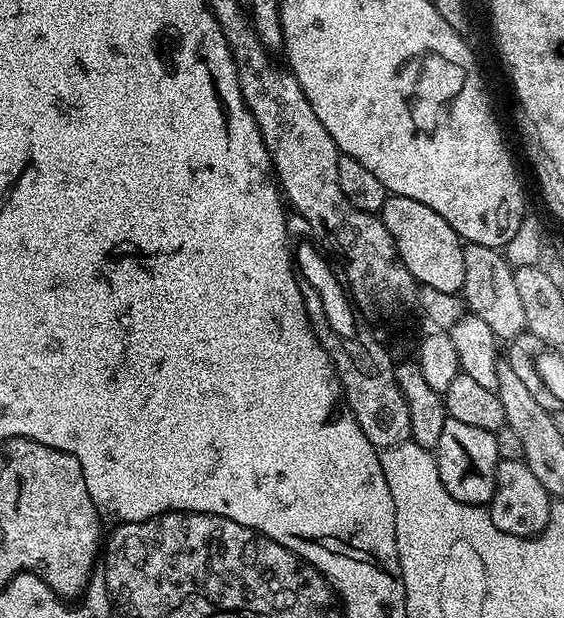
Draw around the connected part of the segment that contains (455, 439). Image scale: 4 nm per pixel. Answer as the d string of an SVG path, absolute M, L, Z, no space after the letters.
M447 417L440 432L440 444L436 451L438 471L448 496L460 500L460 504L489 507L496 492L496 468L499 464L495 431L476 428L460 420Z

